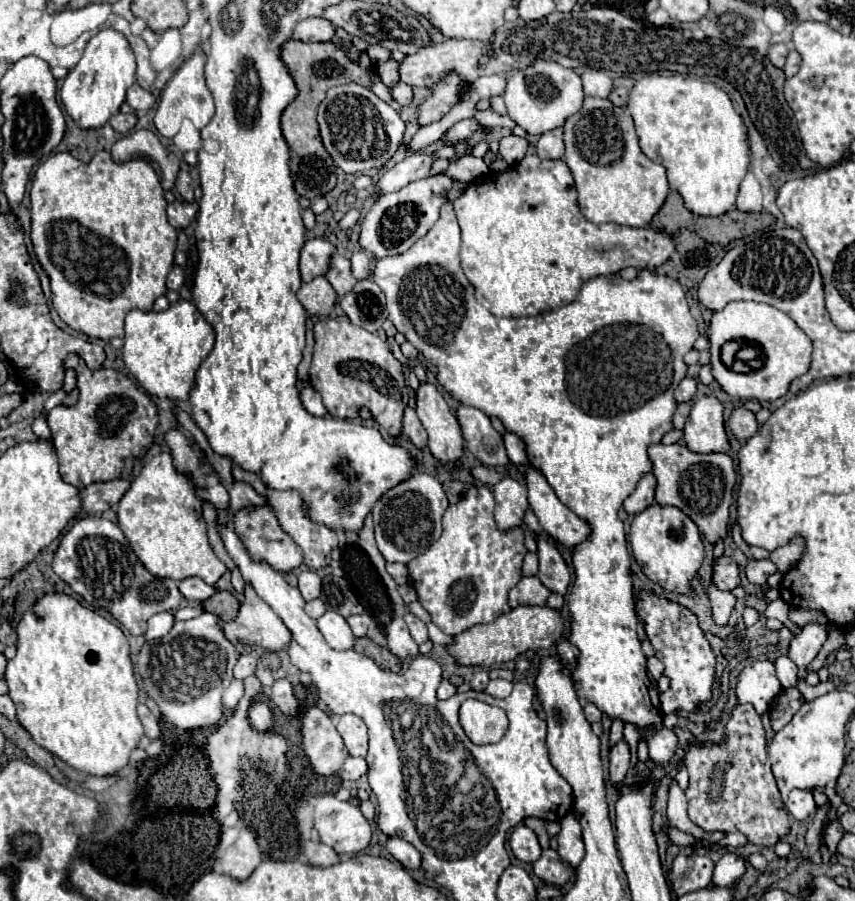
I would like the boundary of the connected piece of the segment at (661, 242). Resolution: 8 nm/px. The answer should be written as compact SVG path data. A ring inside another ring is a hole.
M526 155L506 171L490 173L474 181L456 201L454 211L462 229L462 269L476 289L476 299L496 317L532 317L568 305L584 281L618 273L624 267L656 269L674 251L674 241L650 227L634 229L616 223L590 223L576 201L576 185L570 167L562 159L540 159Z

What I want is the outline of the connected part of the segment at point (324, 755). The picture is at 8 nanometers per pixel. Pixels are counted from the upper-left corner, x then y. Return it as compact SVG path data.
M316 705L304 713L302 719L304 753L308 755L312 767L320 775L336 773L348 757L342 737L336 729L336 719L318 709Z

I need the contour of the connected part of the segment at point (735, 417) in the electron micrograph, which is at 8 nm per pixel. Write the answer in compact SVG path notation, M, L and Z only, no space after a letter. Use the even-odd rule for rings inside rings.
M738 407L738 409L732 411L728 425L730 425L730 431L734 433L734 437L738 441L746 441L746 439L754 437L760 429L760 423L758 423L756 415L752 411L744 409L744 407Z

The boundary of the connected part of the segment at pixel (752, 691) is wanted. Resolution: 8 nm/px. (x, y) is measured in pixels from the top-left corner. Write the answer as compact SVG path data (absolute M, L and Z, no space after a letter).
M756 659L748 663L736 683L736 699L738 705L750 703L754 705L758 715L770 711L774 699L782 691L782 685L774 673L774 663L768 659Z

